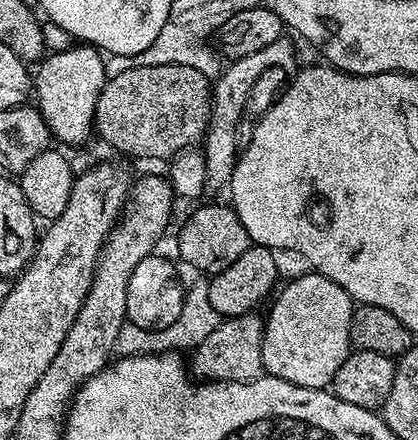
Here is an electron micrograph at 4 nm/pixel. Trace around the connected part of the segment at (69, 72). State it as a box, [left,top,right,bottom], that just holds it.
[32,44,107,146]

